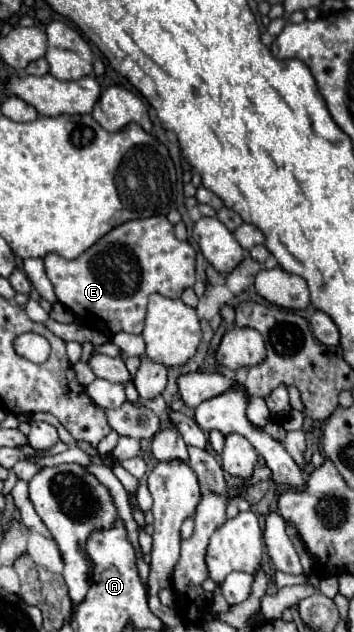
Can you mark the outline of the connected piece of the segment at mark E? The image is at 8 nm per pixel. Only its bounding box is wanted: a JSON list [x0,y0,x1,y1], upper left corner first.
[44,216,196,336]

